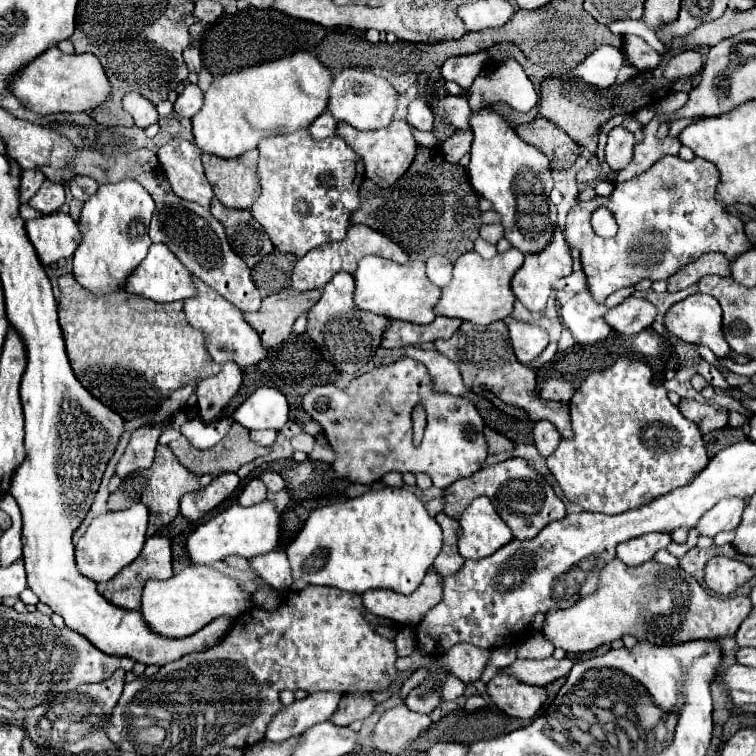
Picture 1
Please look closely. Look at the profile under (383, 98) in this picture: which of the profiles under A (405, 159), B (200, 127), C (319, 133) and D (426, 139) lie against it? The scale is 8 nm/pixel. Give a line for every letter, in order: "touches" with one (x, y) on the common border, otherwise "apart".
A: touches (363, 129)
B: touches (328, 93)
C: touches (332, 115)
D: apart

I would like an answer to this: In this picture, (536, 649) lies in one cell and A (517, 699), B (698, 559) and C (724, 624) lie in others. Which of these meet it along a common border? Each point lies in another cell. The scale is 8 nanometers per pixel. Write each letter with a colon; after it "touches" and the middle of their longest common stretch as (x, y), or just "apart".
A: apart
B: apart
C: touches (547, 640)

